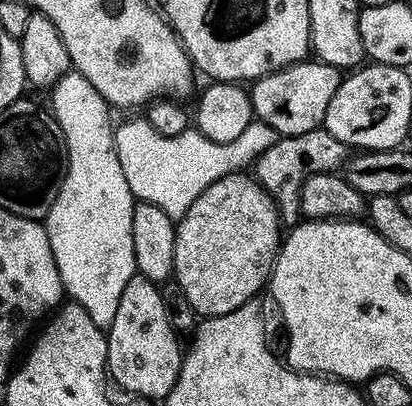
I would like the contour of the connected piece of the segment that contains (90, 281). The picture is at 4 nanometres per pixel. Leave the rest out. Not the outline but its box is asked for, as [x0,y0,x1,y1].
[44,69,136,329]

